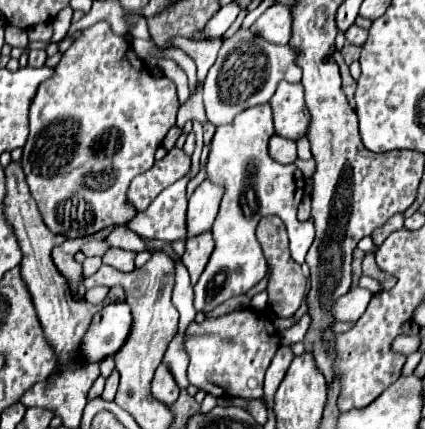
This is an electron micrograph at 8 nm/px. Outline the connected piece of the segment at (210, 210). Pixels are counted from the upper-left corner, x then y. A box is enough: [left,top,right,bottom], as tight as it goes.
[188,178,224,238]

